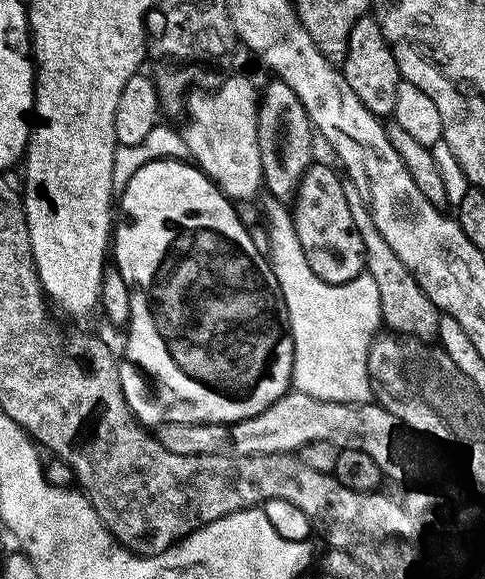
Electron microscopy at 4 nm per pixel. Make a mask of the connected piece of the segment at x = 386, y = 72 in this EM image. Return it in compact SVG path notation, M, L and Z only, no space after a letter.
M374 17L362 18L357 28L353 28L347 60L342 63L341 69L349 88L357 92L357 100L361 100L361 104L365 104L369 112L373 112L380 120L390 119L394 115L397 108L397 88L401 81L399 65L381 24Z

